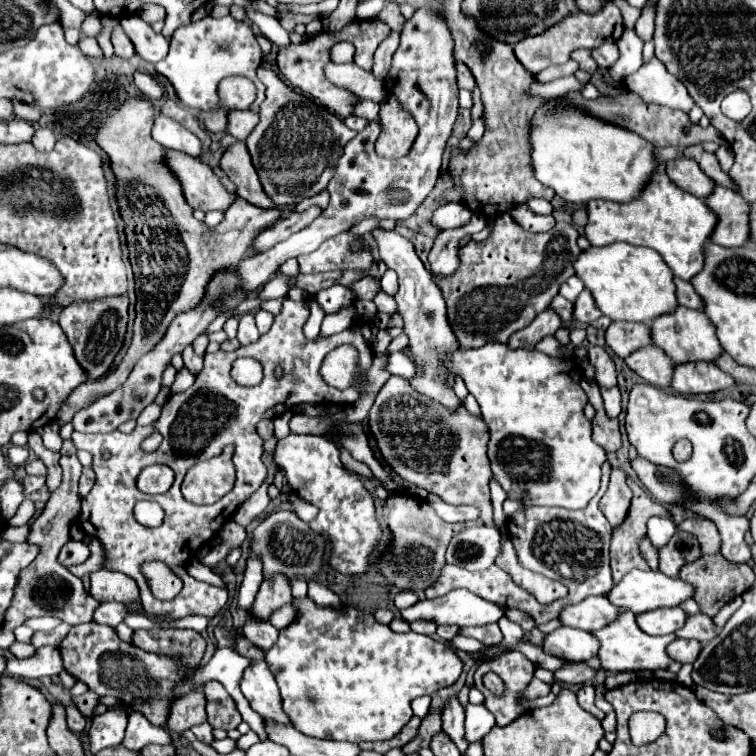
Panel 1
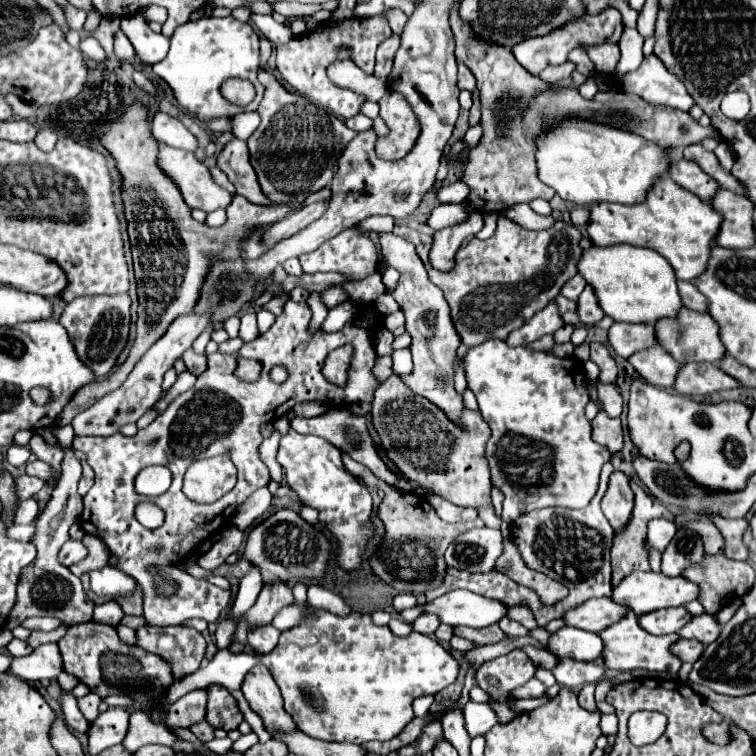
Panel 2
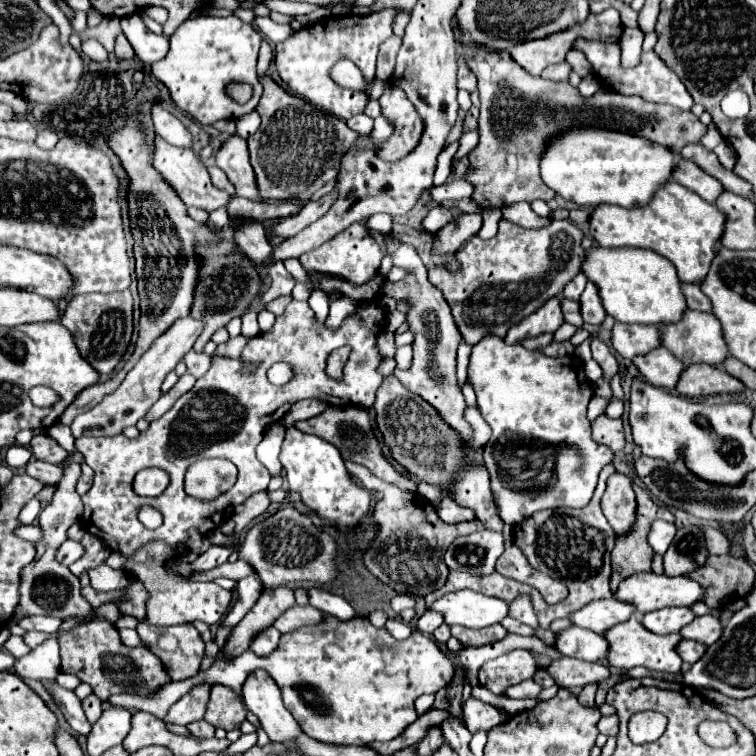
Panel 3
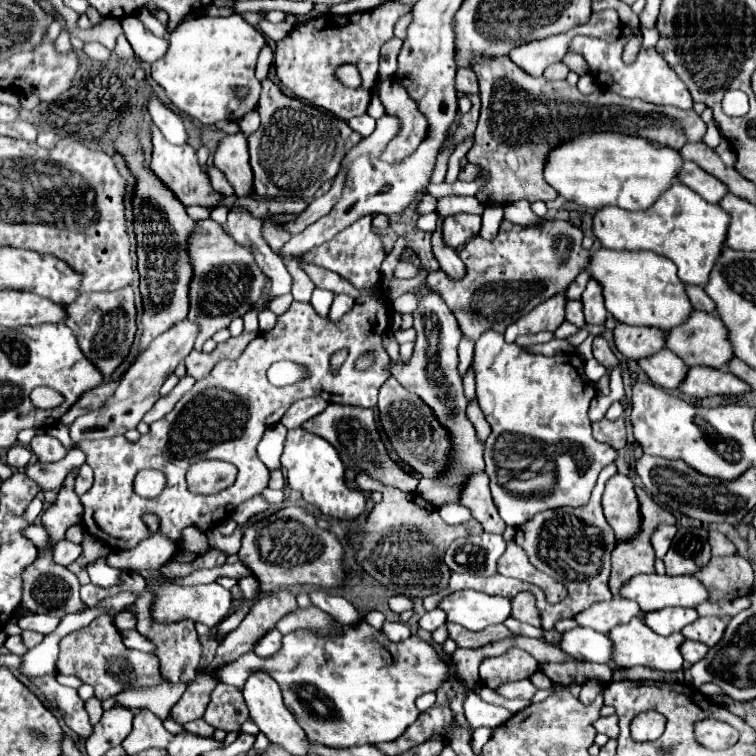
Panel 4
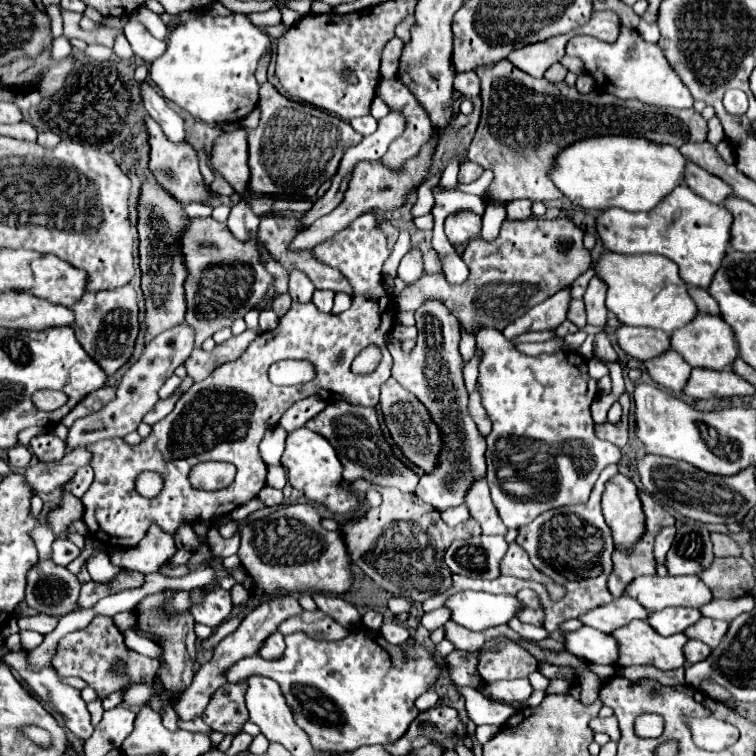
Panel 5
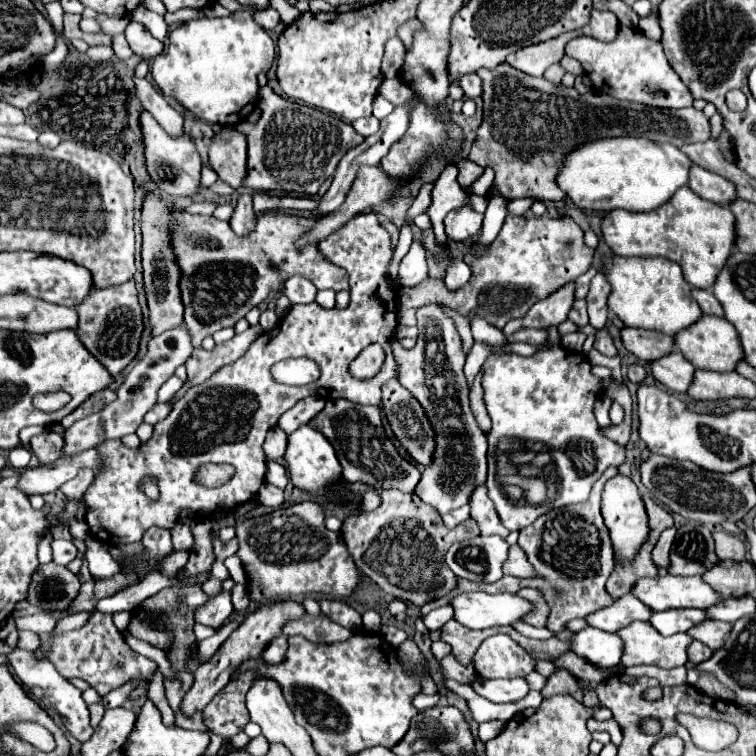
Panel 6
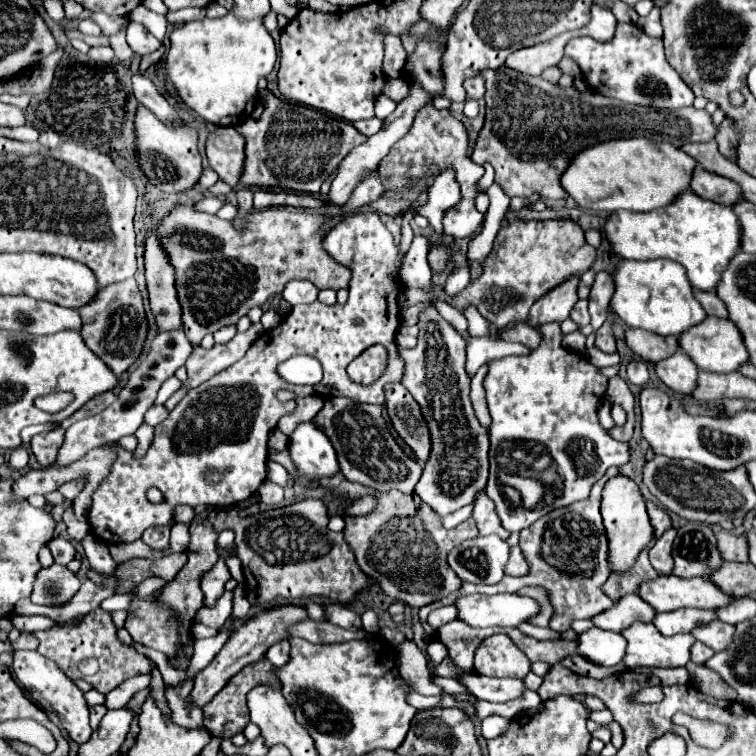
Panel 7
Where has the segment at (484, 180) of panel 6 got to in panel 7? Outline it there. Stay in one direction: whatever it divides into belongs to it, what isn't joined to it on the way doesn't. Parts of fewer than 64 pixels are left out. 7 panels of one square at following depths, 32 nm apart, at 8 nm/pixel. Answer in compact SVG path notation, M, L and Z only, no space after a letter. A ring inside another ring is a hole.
M485 163L483 166L486 167L486 172L480 179L480 182L478 182L478 191L480 193L485 193L493 184L495 178L494 168L489 163Z

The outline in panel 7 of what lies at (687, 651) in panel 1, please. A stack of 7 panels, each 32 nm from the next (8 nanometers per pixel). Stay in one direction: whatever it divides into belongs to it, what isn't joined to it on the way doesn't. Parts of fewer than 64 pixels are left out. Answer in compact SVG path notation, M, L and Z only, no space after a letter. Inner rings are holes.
M696 642L696 644L692 646L692 662L696 662L696 664L706 664L712 656L714 656L714 652L708 650L708 648L706 648L704 644L700 644L700 642Z

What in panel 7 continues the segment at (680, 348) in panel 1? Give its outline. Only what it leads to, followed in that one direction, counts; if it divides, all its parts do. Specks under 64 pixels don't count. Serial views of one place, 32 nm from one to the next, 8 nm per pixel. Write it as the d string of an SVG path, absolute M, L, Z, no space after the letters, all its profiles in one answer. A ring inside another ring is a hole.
M708 316L702 324L680 334L680 348L696 362L700 370L706 372L736 372L742 364L748 362L748 350L744 348L744 340L736 324L732 324L732 320L722 320L716 316Z

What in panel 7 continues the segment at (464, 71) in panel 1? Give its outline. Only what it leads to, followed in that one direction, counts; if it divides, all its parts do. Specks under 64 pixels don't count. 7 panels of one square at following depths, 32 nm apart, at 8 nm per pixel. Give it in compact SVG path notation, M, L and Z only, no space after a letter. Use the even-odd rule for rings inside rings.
M474 76L474 78L468 78L464 82L464 88L468 92L468 98L482 98L486 94L486 86L484 86L484 78L482 76Z

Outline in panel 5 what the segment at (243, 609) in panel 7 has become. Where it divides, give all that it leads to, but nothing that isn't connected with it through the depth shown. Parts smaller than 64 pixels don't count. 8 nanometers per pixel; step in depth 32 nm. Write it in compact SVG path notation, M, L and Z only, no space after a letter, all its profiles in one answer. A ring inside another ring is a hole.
M234 584L230 592L232 592L232 602L234 602L234 606L240 606L240 608L244 608L244 606L248 604L250 596L248 596L248 592L242 588L242 584Z

